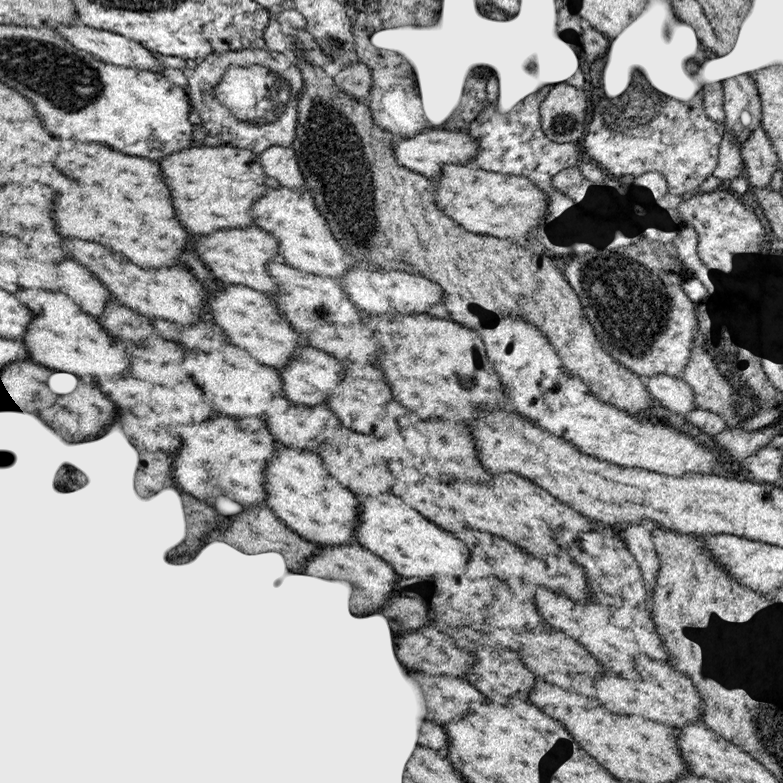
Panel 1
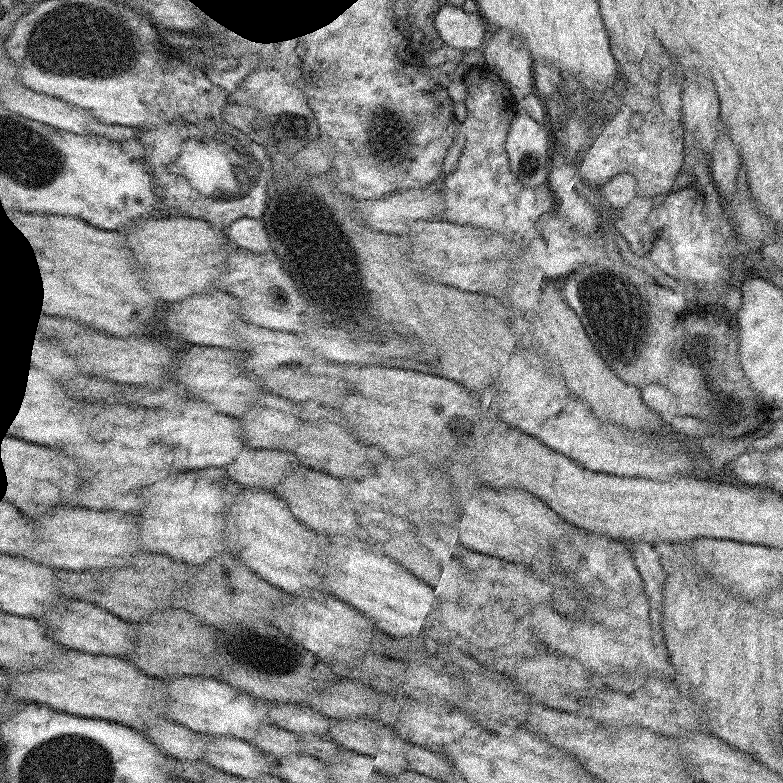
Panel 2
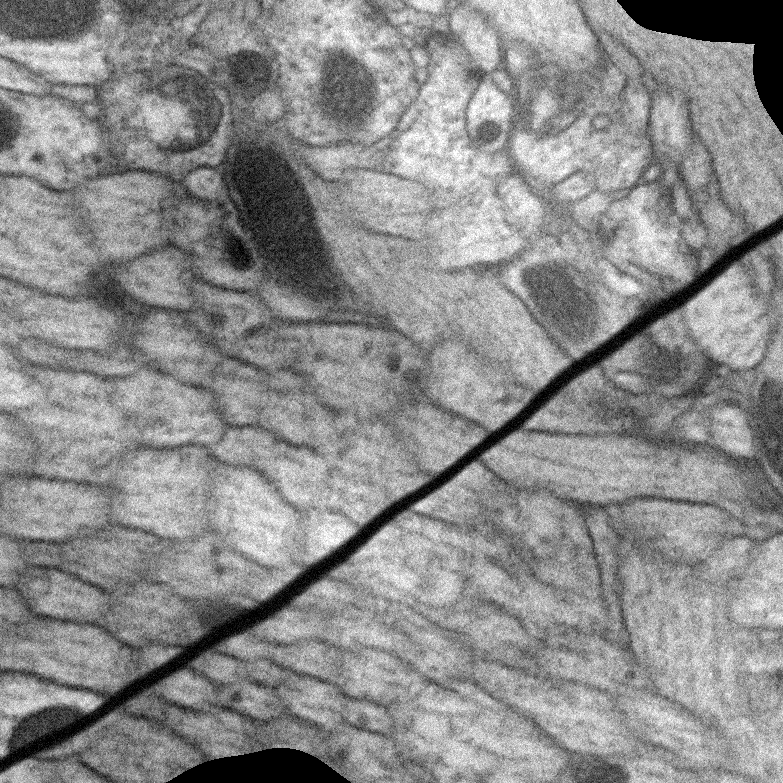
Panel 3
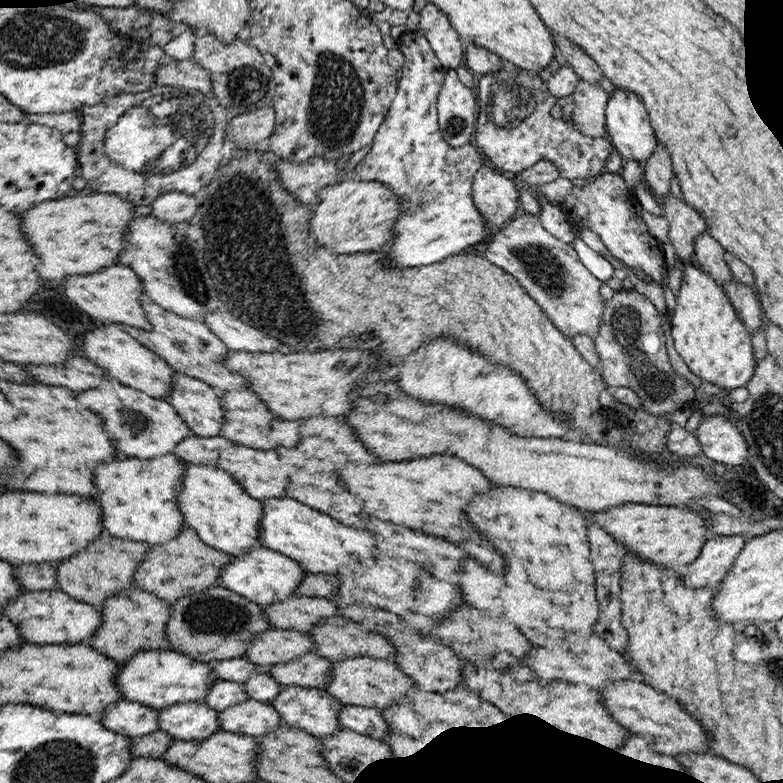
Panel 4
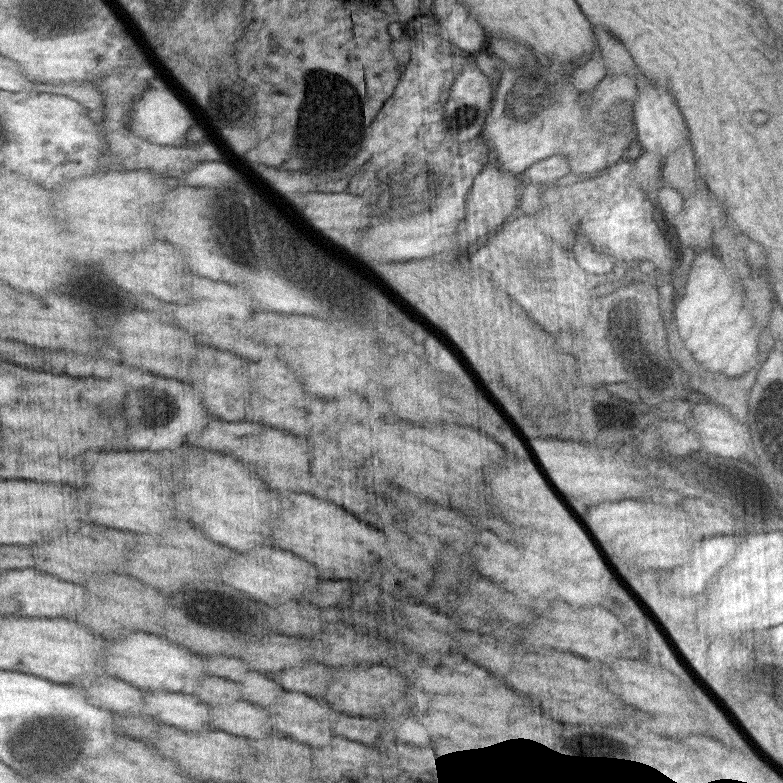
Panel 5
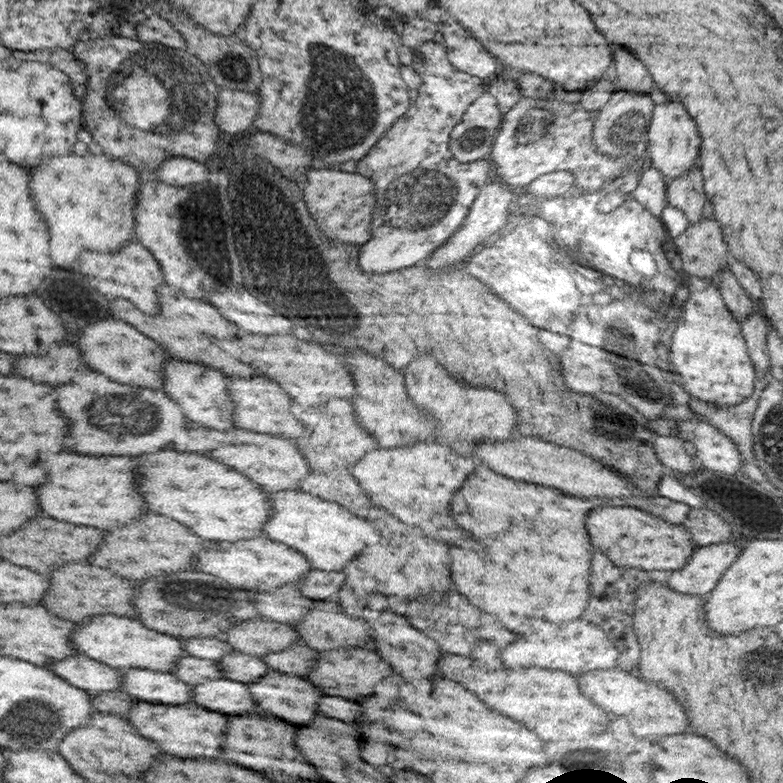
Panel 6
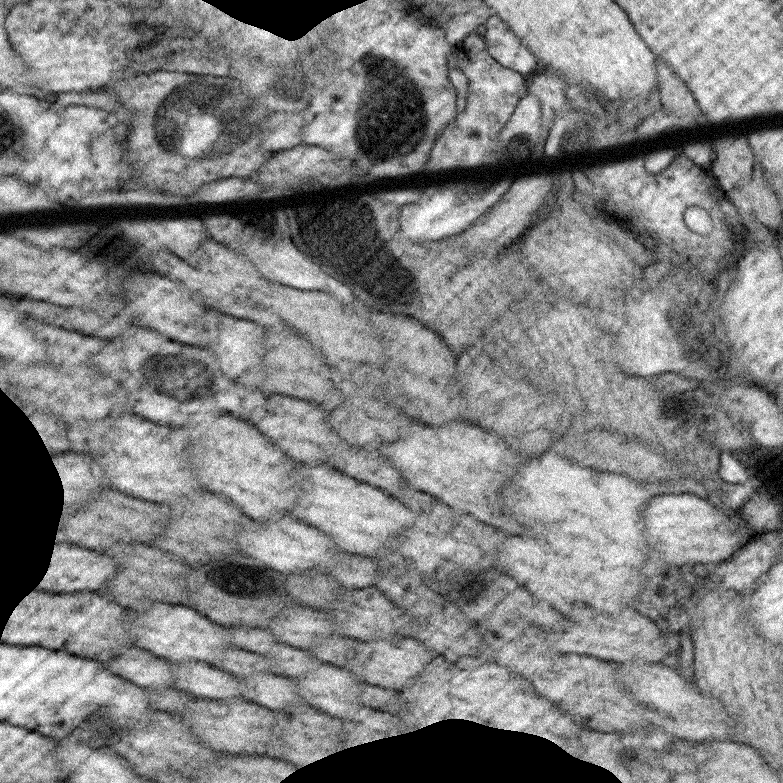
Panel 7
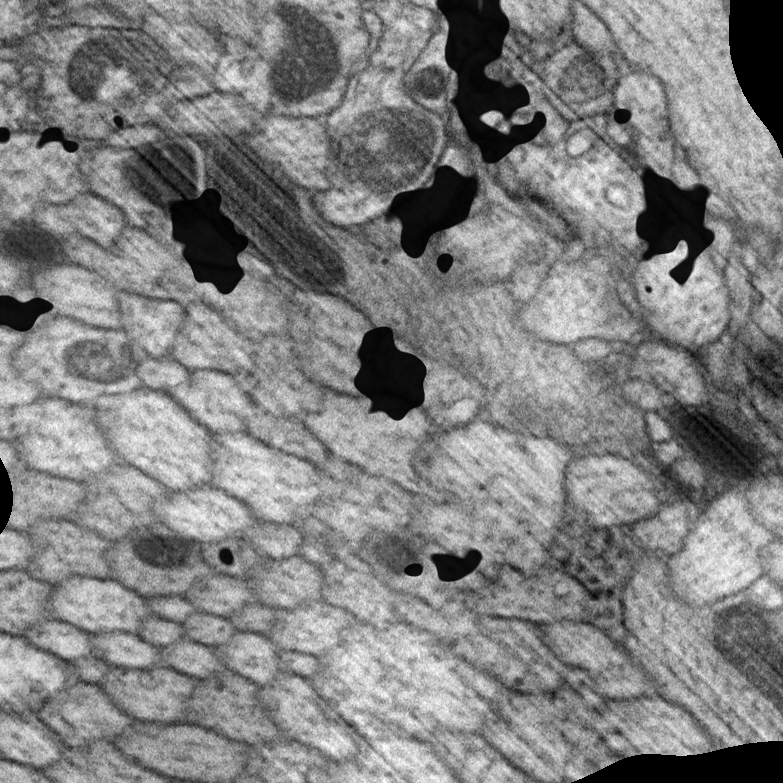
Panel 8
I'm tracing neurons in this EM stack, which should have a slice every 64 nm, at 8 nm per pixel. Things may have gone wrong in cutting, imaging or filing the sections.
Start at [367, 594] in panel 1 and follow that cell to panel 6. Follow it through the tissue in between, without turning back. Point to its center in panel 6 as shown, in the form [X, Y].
[260, 564]

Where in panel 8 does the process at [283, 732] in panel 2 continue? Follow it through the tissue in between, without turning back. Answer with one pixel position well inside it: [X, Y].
[155, 632]

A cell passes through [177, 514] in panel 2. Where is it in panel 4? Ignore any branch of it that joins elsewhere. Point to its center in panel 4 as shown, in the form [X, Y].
[143, 499]

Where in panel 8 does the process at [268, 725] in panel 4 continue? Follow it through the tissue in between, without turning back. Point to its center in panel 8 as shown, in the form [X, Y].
[188, 656]

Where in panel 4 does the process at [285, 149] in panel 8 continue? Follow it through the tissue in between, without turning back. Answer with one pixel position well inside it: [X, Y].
[358, 217]

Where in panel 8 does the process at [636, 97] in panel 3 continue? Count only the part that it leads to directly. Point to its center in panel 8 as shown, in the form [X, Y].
[580, 85]

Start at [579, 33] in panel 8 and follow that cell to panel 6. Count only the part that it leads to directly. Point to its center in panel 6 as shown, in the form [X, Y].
[631, 75]

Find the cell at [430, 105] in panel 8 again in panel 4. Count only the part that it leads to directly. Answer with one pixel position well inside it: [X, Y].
[456, 107]

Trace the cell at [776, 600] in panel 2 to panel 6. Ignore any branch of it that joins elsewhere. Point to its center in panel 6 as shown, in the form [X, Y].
[698, 579]

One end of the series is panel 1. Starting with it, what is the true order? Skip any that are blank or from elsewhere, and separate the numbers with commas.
1, 2, 3, 4, 5, 6, 7, 8

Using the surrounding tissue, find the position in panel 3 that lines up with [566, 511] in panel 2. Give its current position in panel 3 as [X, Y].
[506, 472]

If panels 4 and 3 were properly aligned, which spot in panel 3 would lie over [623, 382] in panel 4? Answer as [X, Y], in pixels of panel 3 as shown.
[622, 367]

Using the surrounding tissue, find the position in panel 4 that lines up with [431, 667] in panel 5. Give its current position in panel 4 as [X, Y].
[423, 694]

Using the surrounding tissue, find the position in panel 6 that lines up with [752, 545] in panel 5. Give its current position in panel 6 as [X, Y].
[760, 550]

